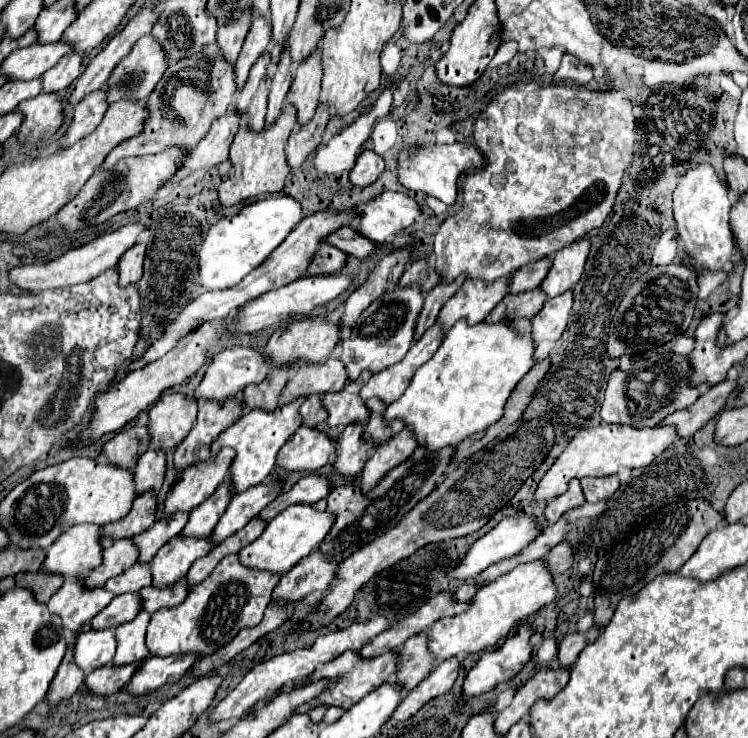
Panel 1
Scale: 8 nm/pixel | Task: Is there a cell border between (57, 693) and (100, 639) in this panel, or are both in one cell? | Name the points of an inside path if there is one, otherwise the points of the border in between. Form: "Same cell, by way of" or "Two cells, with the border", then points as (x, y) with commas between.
Two cells, with the border (72, 646), (75, 663), (78, 664), (78, 666), (86, 674)

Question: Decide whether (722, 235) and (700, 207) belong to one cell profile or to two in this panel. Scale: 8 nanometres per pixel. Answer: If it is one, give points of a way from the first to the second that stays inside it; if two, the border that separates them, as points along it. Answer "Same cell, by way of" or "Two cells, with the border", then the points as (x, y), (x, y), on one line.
Same cell, by way of (708, 222)

